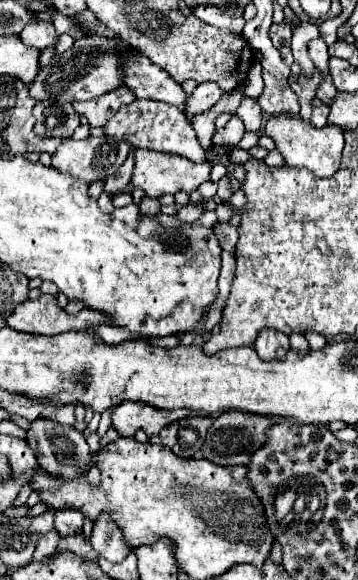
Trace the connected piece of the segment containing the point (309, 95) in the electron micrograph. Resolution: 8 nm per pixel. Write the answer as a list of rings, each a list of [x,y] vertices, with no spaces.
[[[320,71],[314,73],[312,79],[306,79],[305,75],[290,75],[289,83],[290,87],[298,95],[300,99],[300,117],[304,121],[310,119],[310,113],[312,113],[312,99],[316,95],[316,89],[318,89],[318,83],[322,81],[322,75]]]

